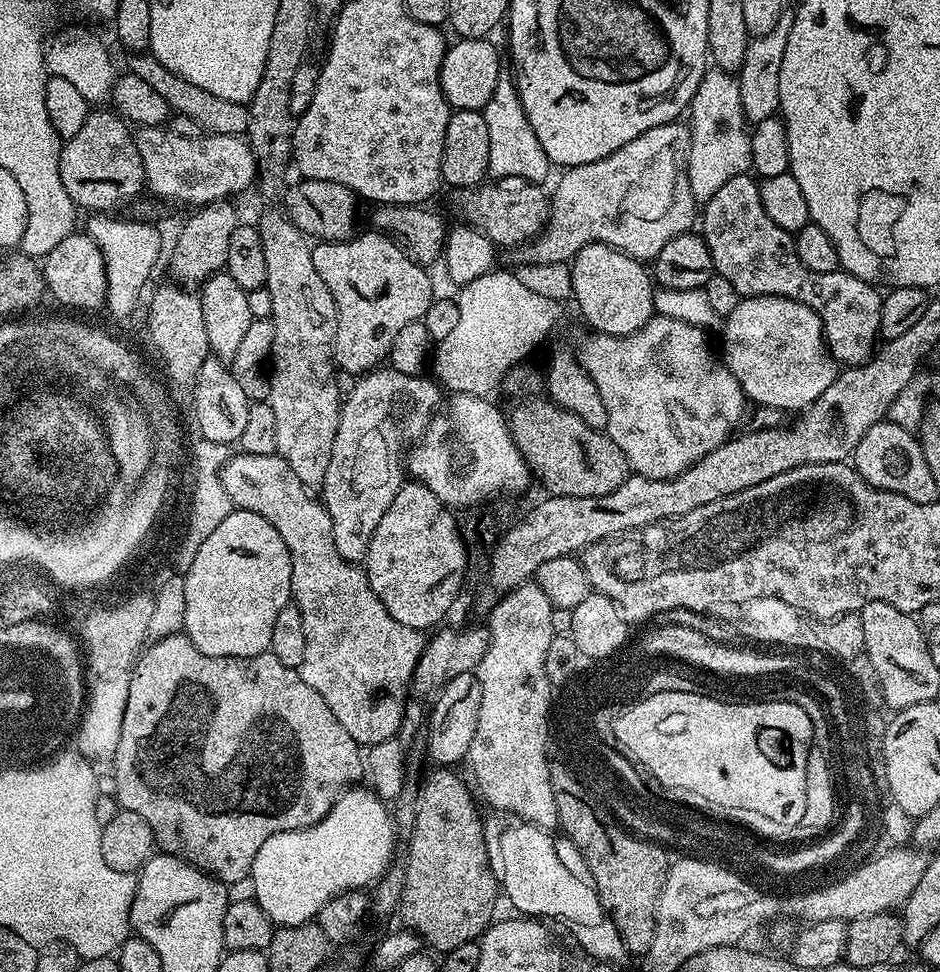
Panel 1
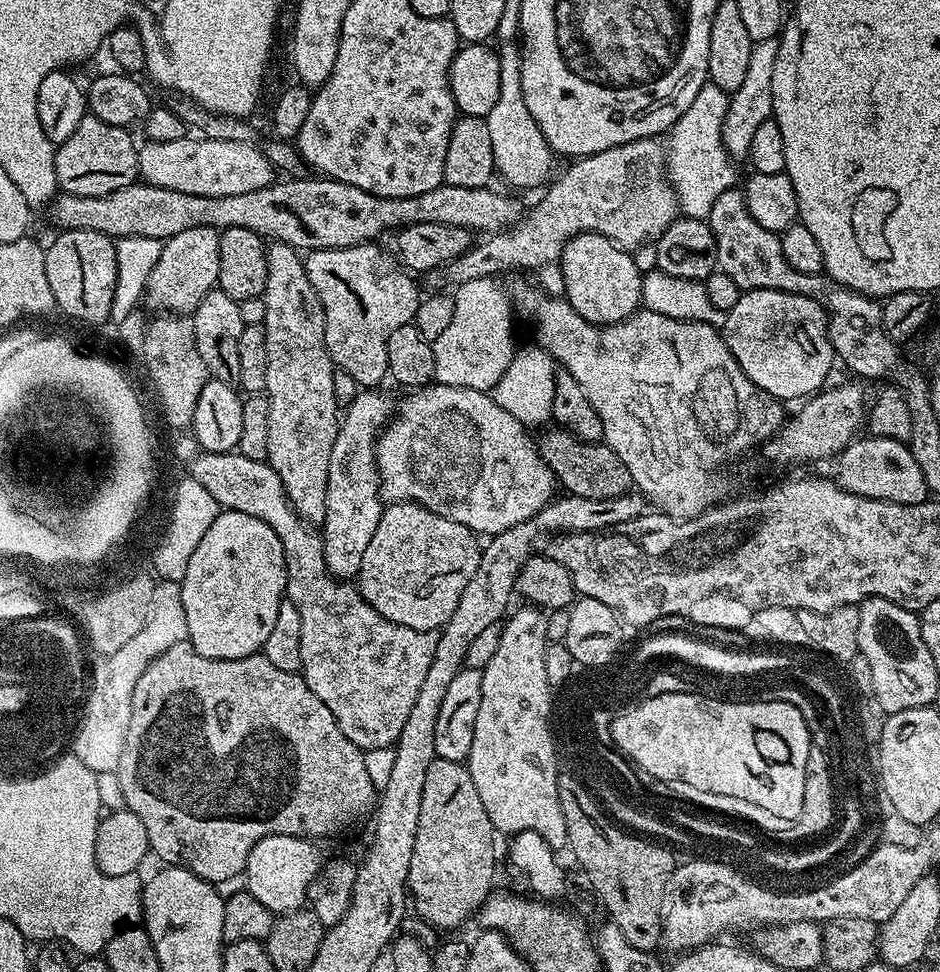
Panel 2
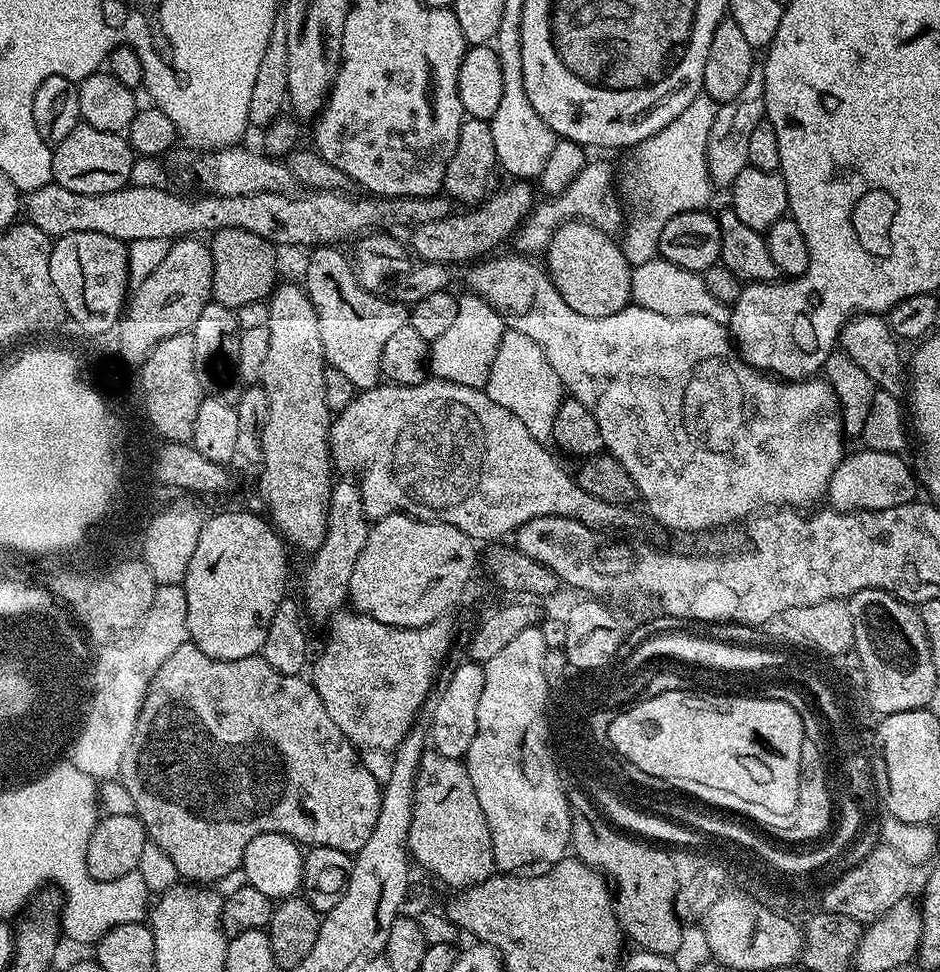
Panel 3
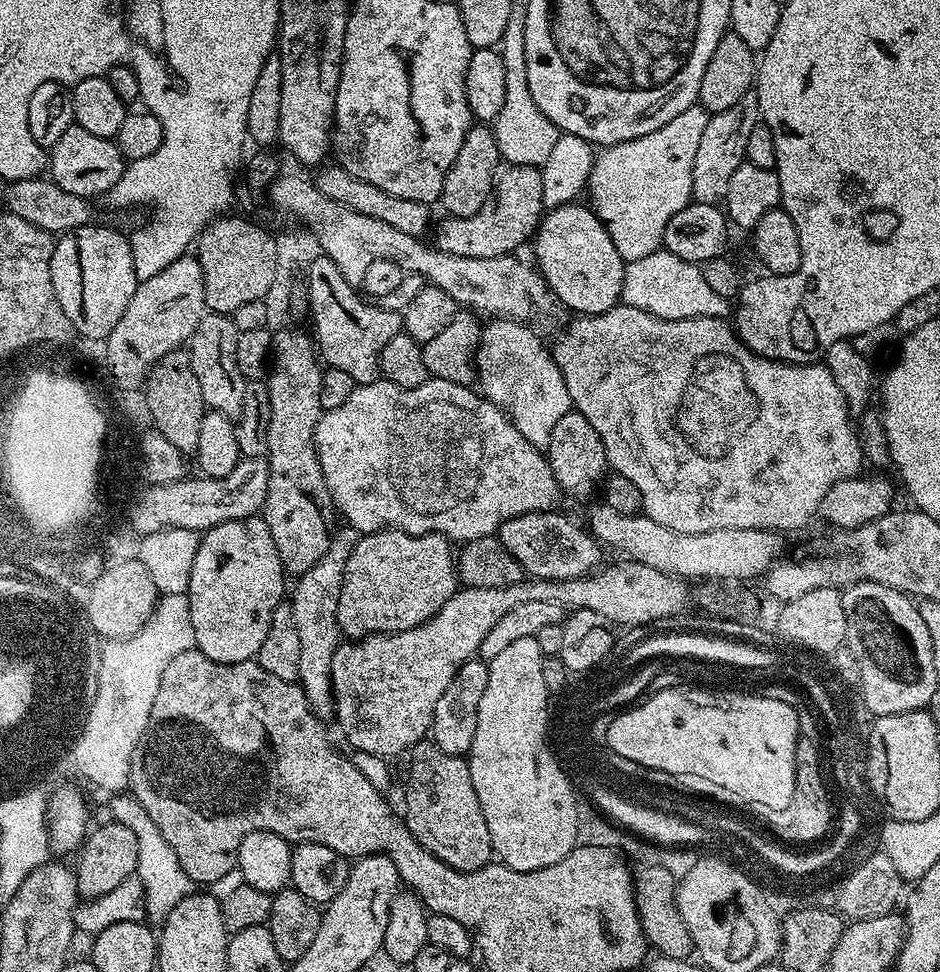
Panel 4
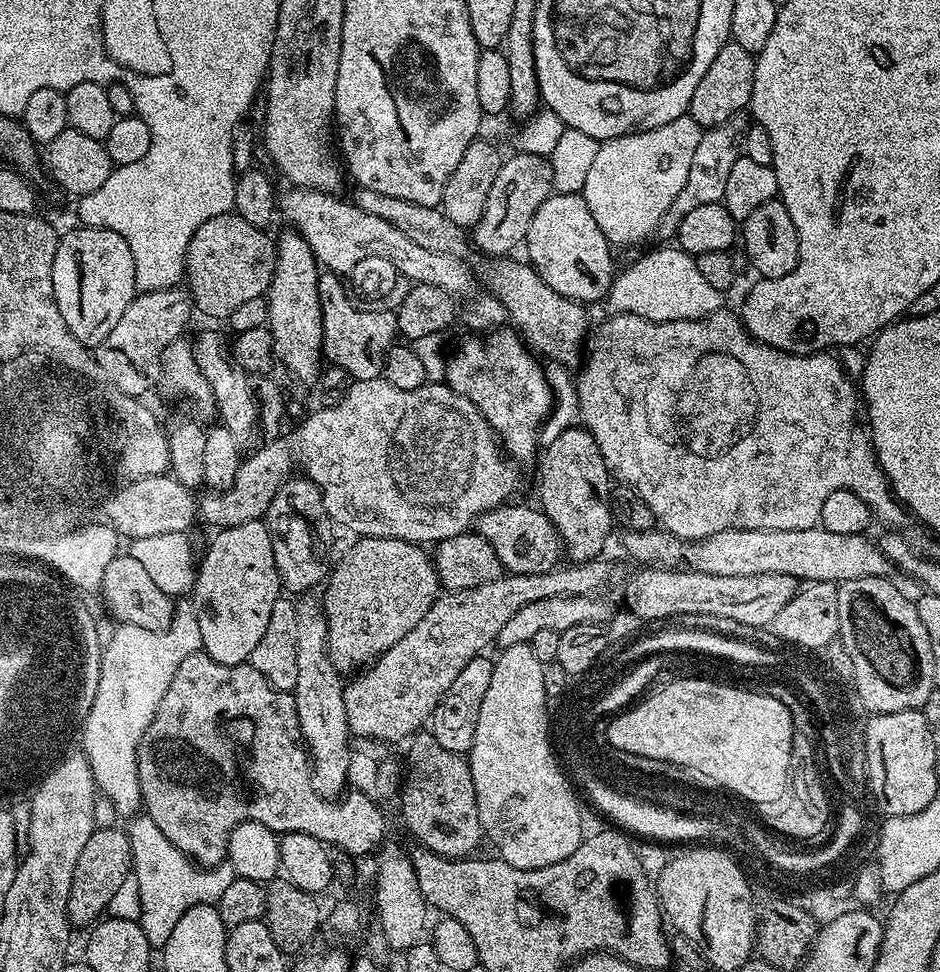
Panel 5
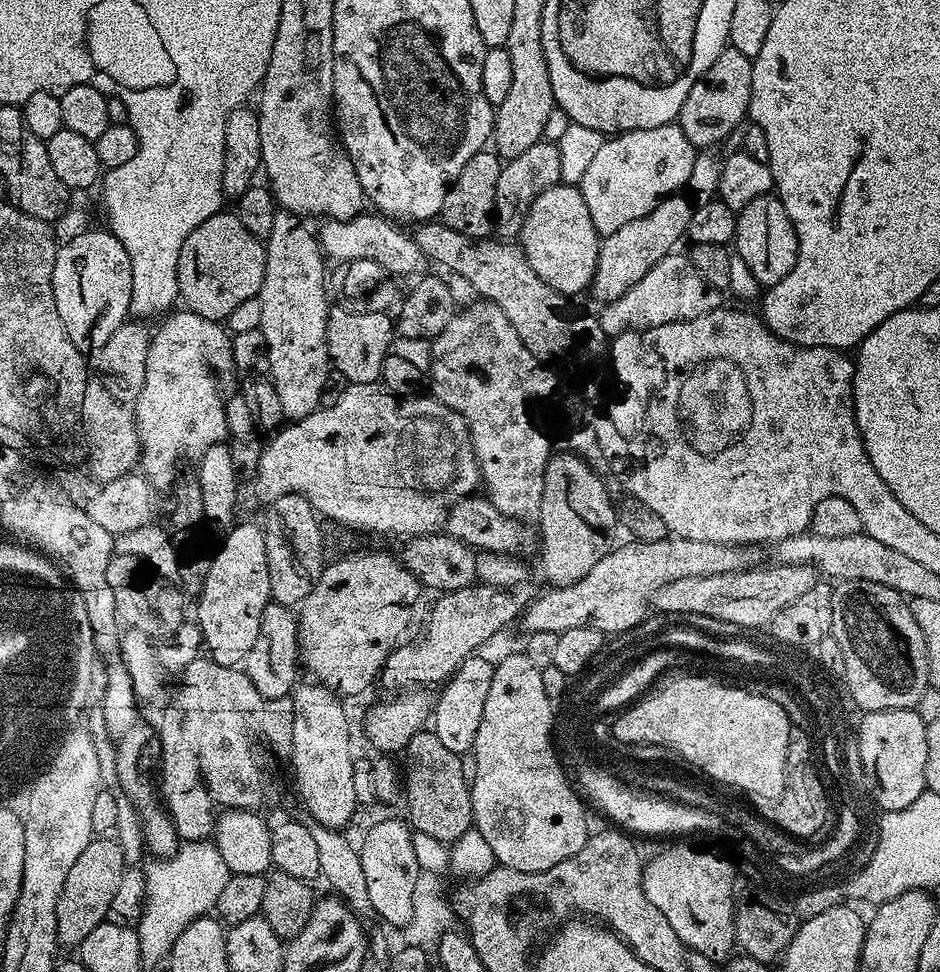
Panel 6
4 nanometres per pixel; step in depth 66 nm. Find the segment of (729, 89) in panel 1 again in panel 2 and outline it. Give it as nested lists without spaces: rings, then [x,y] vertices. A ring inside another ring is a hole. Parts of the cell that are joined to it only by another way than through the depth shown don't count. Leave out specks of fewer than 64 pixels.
[[[706,82],[702,90],[698,90],[698,98],[690,102],[686,111],[676,119],[676,123],[670,129],[670,135],[666,140],[666,171],[668,179],[672,182],[672,189],[676,192],[676,199],[683,215],[694,216],[699,214],[707,218],[711,213],[711,207],[717,201],[718,196],[731,189],[736,176],[736,168],[733,157],[729,156],[724,139],[722,138],[722,126],[728,110],[730,96],[720,89],[717,84]]]

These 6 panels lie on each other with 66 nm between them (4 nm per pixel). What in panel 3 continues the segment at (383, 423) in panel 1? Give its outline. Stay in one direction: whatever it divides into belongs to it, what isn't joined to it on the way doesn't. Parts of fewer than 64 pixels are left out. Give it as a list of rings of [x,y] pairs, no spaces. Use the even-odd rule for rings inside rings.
[[[337,479],[332,485],[332,497],[328,503],[328,525],[326,538],[322,546],[311,557],[312,565],[304,578],[304,596],[302,604],[317,616],[321,622],[327,621],[333,614],[341,611],[348,600],[350,574],[354,574],[354,565],[358,562],[358,554],[362,554],[362,546],[366,546],[366,538],[370,521],[364,515],[364,503],[360,497],[359,483]]]

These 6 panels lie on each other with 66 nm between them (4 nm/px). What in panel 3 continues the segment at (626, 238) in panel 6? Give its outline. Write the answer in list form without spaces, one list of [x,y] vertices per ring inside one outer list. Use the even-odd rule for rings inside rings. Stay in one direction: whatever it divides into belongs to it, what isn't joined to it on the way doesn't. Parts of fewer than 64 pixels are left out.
[[[754,70],[742,89],[730,102],[719,105],[716,109],[714,126],[710,128],[708,139],[708,173],[712,175],[712,183],[717,189],[727,189],[742,174],[744,168],[749,167],[750,134],[758,122],[766,119],[764,114],[764,74]]]

